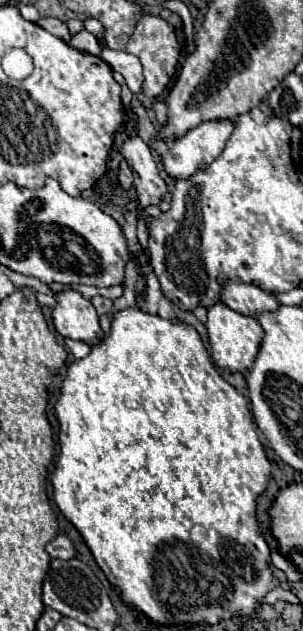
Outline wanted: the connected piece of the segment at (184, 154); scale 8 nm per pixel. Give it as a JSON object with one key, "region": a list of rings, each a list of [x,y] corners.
{"region":[[[230,118],[208,120],[208,122],[202,122],[200,126],[196,126],[192,130],[188,130],[182,138],[178,138],[176,142],[170,144],[170,150],[164,156],[164,168],[166,168],[168,176],[172,176],[172,178],[190,178],[194,172],[208,166],[224,150],[226,140],[230,138],[232,132],[234,132],[234,120],[230,120]]]}

